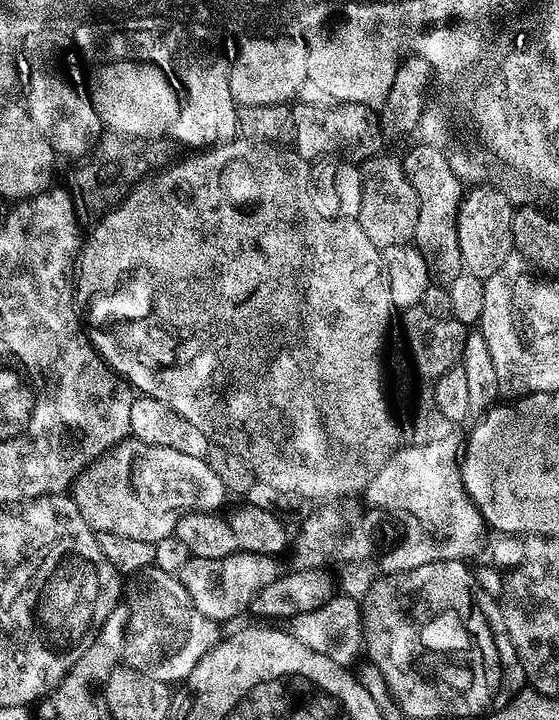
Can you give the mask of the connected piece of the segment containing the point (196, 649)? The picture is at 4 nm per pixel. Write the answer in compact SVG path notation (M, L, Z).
M153 566L129 575L122 588L122 600L128 609L122 664L146 674L146 678L161 680L169 686L187 680L194 666L198 666L200 659L221 639L217 621L196 608L173 573Z

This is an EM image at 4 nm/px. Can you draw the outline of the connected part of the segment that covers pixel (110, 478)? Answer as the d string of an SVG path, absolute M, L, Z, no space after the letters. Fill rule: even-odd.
M125 438L115 444L109 452L96 459L89 468L85 468L76 477L76 483L70 489L82 518L99 534L122 534L122 538L135 538L141 542L156 545L176 532L176 523L191 512L221 511L226 493L218 474L210 470L207 459L190 458L188 454L178 454L166 446L150 446L135 438Z

